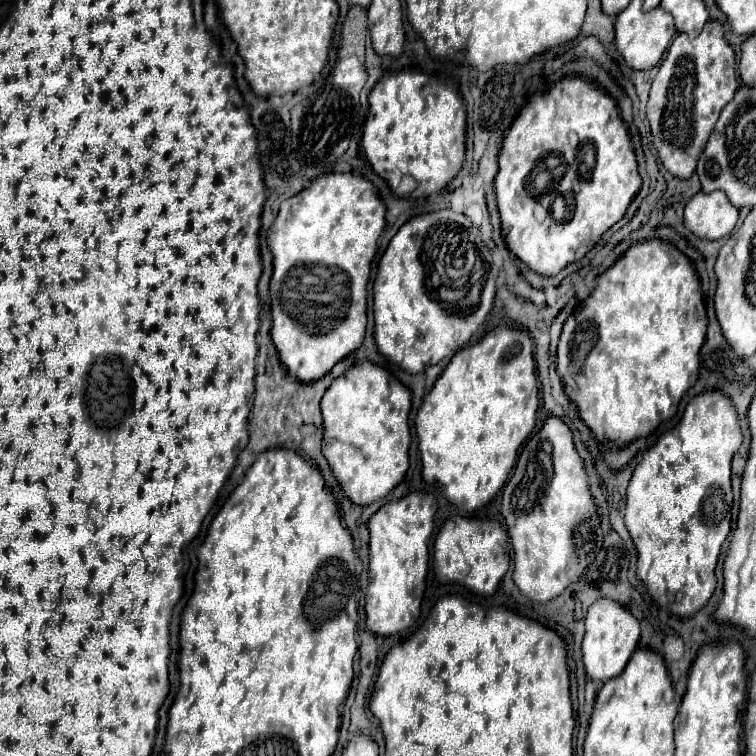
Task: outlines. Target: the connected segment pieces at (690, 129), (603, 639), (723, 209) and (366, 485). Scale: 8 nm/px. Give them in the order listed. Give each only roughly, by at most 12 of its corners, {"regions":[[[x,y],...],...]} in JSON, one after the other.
{"regions":[[[719,22],[677,34],[653,80],[647,120],[667,172],[691,178],[735,54]],[[615,600],[585,616],[585,674],[619,676],[639,642],[639,622]],[[699,192],[685,228],[701,240],[731,234],[739,210],[723,192]],[[355,364],[321,400],[323,446],[355,506],[409,468],[411,390]]]}

